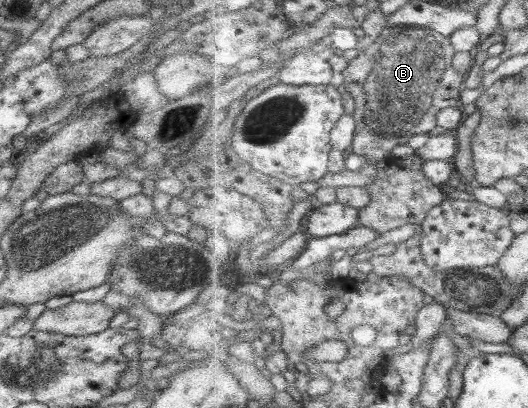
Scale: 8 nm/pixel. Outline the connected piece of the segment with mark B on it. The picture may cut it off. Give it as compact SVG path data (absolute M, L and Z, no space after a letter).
M387 26L377 40L363 49L351 64L354 71L344 75L343 89L349 91L354 99L353 118L357 128L351 153L366 156L374 164L389 157L390 151L398 145L408 145L414 135L428 133L437 125L437 115L447 107L462 109L462 91L466 91L467 74L454 67L455 47L451 38L436 30L420 26Z

